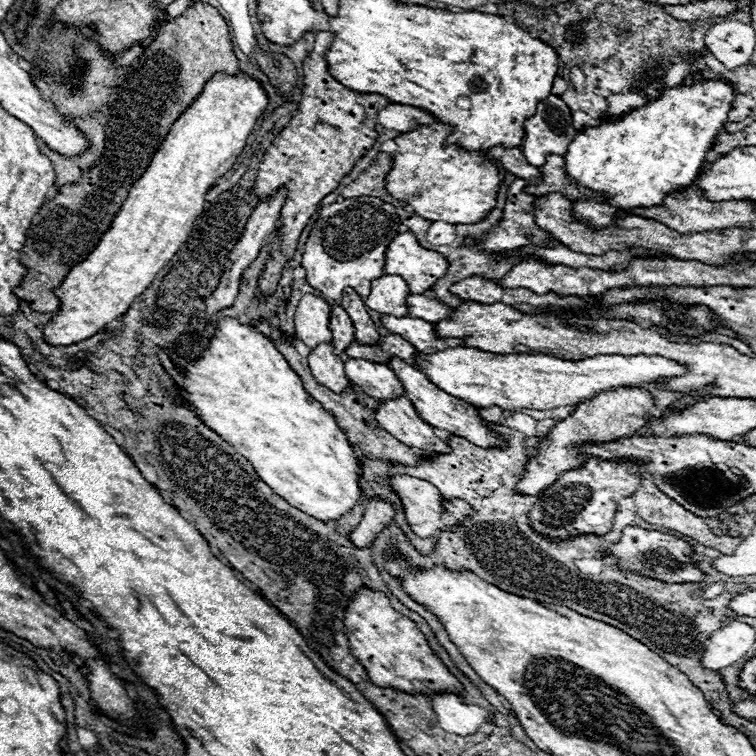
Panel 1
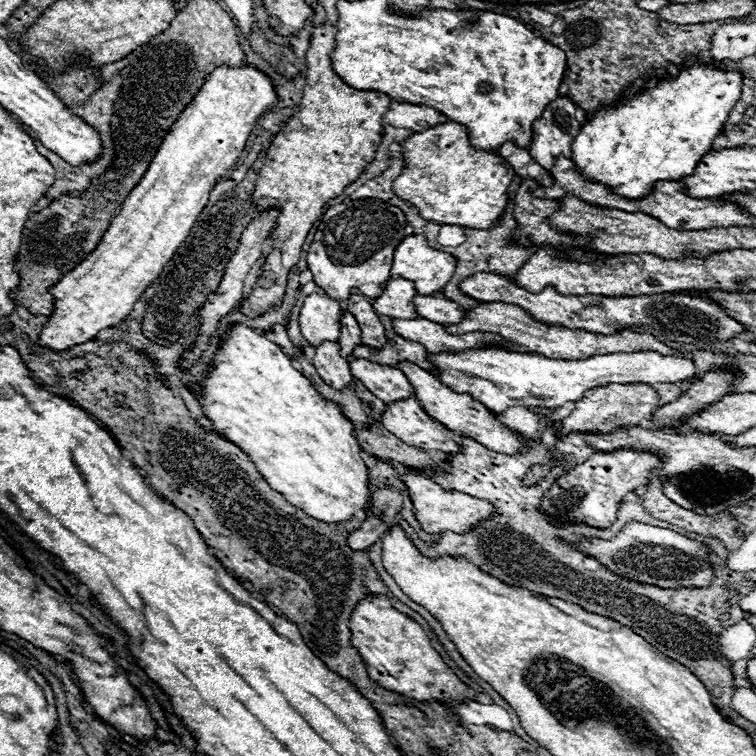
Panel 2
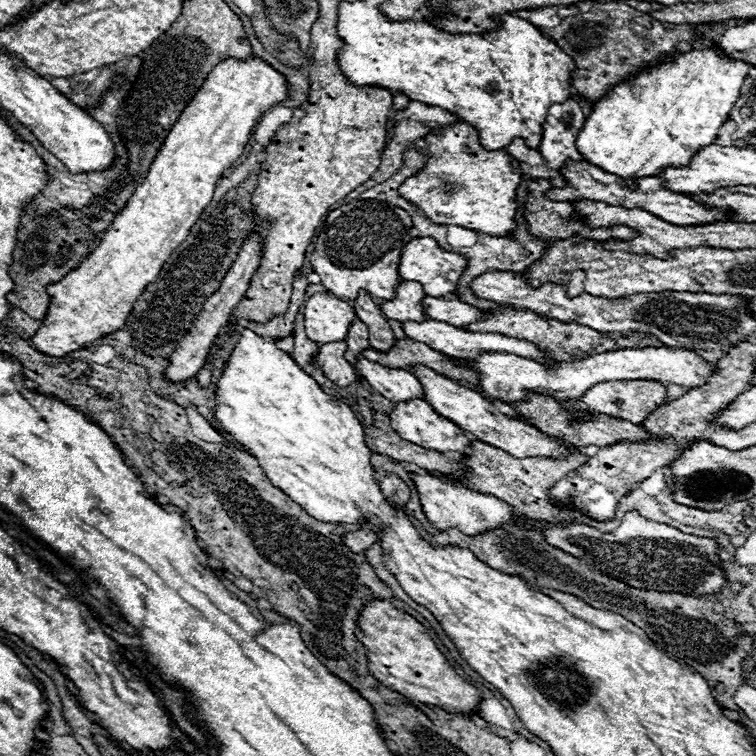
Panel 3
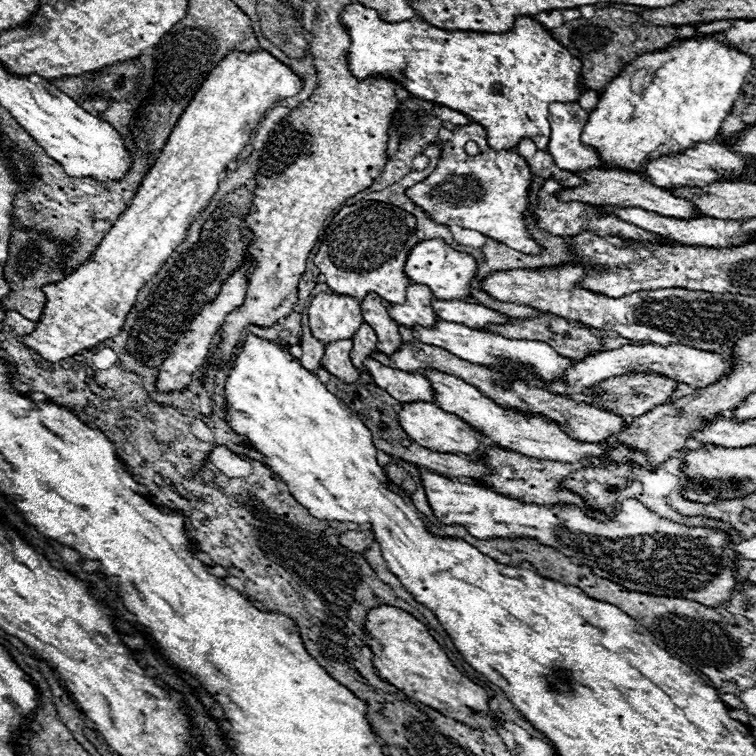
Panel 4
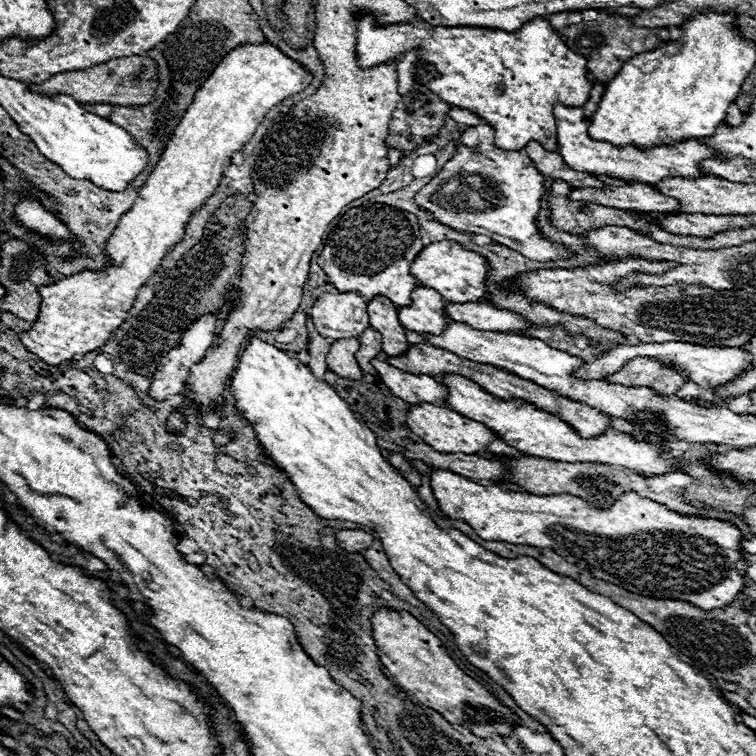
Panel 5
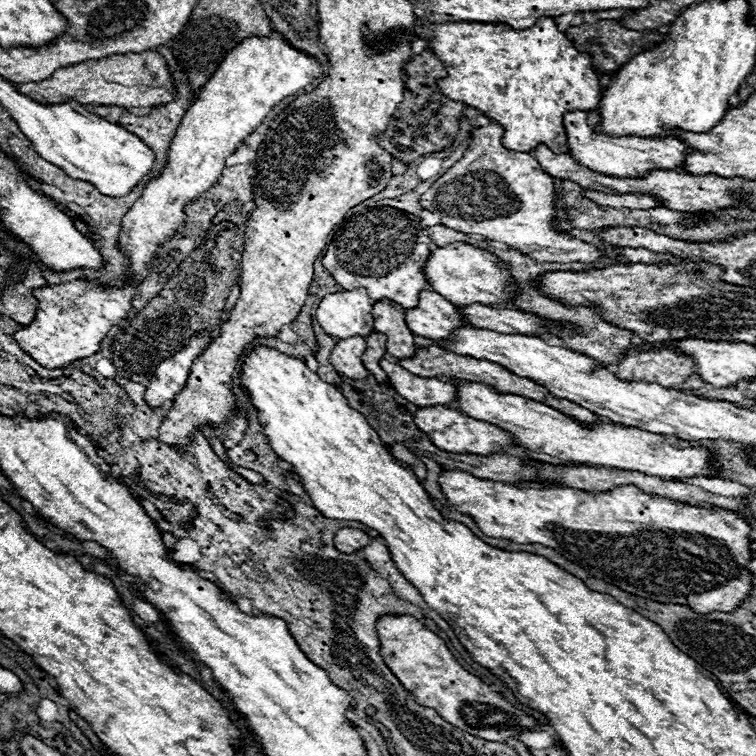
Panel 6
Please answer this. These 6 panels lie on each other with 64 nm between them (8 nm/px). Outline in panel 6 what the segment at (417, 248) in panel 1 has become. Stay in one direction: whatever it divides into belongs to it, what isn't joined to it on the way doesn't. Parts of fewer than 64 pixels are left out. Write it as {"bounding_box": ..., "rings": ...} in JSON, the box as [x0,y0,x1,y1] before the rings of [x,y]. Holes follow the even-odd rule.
{"bounding_box":[424,242,510,306],"rings":[[[452,242],[448,246],[438,246],[428,256],[424,264],[424,276],[432,290],[448,298],[454,306],[468,306],[468,304],[506,304],[510,300],[510,288],[506,286],[508,280],[508,264],[500,262],[490,252],[478,250],[464,242]]]}

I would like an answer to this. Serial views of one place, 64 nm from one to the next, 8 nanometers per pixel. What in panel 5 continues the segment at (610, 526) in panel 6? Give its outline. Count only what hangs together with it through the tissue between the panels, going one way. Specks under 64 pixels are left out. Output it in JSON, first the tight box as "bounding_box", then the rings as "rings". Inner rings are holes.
{"bounding_box":[430,470,744,610],"rings":[[[434,470],[430,474],[430,486],[432,486],[434,498],[438,500],[440,512],[450,520],[464,520],[476,530],[480,538],[552,548],[560,552],[560,556],[568,558],[568,562],[580,564],[580,568],[590,570],[596,578],[612,582],[634,594],[642,594],[650,598],[666,598],[666,600],[684,600],[702,610],[714,610],[714,608],[728,606],[744,588],[744,580],[736,566],[736,562],[742,560],[742,552],[738,548],[742,534],[730,522],[706,520],[696,516],[680,516],[660,506],[658,502],[640,498],[636,492],[622,494],[608,508],[594,508],[570,494],[542,498],[542,496],[512,492],[498,484],[470,482],[464,476],[444,472],[444,470]]]}

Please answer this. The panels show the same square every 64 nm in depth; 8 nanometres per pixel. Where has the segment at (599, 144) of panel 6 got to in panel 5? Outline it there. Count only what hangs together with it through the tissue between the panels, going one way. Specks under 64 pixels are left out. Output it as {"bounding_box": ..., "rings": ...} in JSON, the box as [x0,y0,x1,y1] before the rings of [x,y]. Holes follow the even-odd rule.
{"bounding_box":[554,106,722,184],"rings":[[[554,106],[554,118],[556,118],[556,138],[558,138],[558,154],[562,156],[564,164],[572,170],[590,172],[590,174],[610,174],[616,178],[628,178],[628,180],[640,180],[644,184],[656,184],[670,176],[682,176],[682,178],[700,178],[704,172],[700,170],[698,162],[704,158],[722,158],[716,150],[708,148],[700,140],[692,142],[680,142],[676,146],[660,146],[650,150],[638,150],[634,146],[628,146],[624,150],[614,148],[606,142],[594,142],[588,138],[588,126],[592,120],[592,112],[576,106]]]}

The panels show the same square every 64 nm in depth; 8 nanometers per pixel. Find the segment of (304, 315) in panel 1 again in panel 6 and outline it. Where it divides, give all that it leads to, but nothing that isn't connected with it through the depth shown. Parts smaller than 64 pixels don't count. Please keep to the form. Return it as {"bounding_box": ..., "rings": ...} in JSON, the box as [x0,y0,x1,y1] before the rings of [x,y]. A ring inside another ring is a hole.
{"bounding_box":[314,288,374,340],"rings":[[[364,288],[326,294],[314,314],[324,332],[342,340],[350,336],[368,336],[374,330],[372,300]]]}

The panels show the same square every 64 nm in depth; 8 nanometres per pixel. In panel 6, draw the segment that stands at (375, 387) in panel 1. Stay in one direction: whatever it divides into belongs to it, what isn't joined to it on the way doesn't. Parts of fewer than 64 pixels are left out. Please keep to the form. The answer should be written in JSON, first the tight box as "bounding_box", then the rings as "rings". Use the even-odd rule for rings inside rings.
{"bounding_box":[380,358,456,406],"rings":[[[382,358],[380,368],[386,372],[390,386],[408,402],[424,406],[454,406],[456,386],[438,378],[422,378],[400,368],[392,358]]]}

